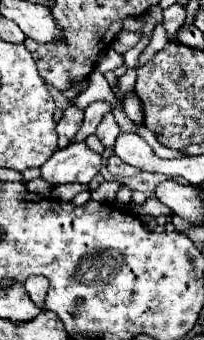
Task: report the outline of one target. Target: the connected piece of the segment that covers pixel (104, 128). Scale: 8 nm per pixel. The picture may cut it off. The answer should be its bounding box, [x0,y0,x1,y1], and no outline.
[97,112,119,146]

